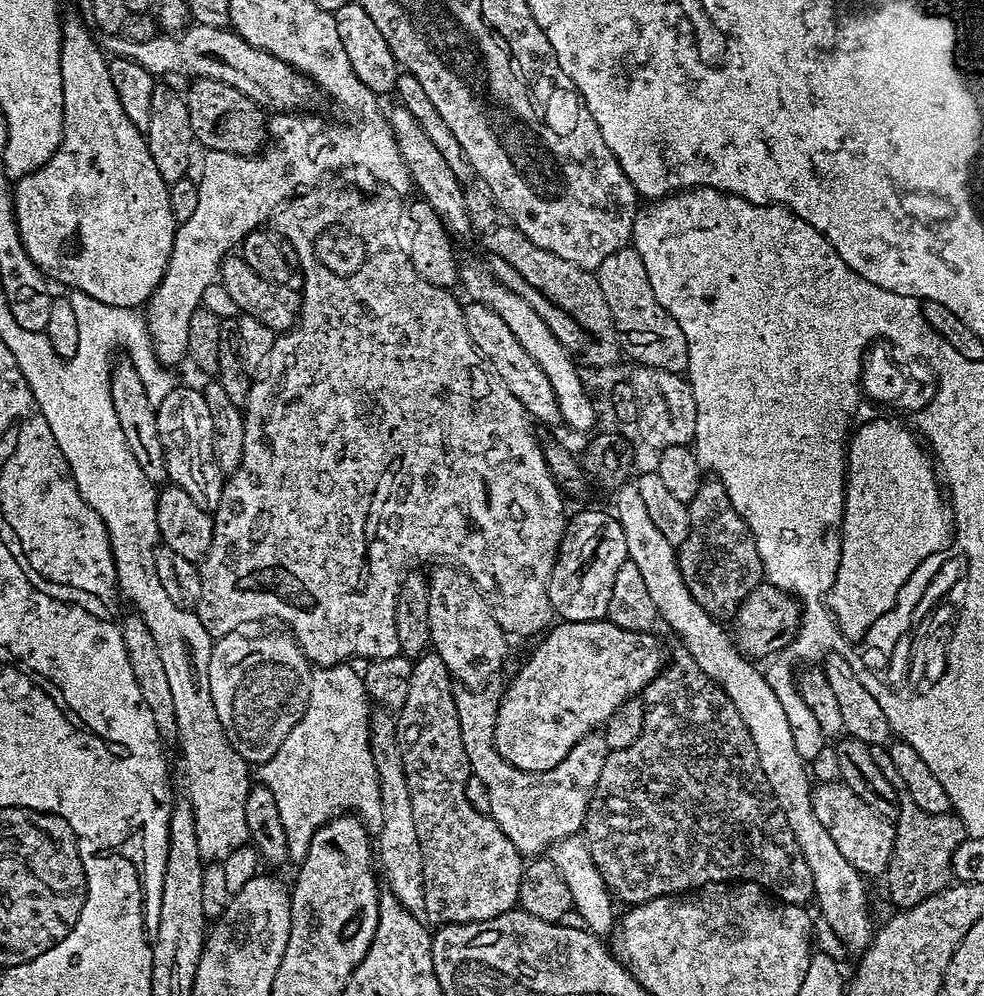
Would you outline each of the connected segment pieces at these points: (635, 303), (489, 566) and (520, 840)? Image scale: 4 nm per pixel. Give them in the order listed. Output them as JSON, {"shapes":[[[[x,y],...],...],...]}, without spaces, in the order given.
{"shapes":[[[[629,246],[610,254],[610,258],[606,258],[606,262],[602,262],[594,271],[598,286],[602,286],[602,294],[606,294],[606,306],[610,306],[623,355],[646,368],[687,373],[686,334],[682,334],[682,326],[670,318],[662,302],[654,298],[650,274],[646,274],[646,265],[635,248]]],[[[317,186],[305,191],[303,194],[293,196],[274,216],[277,232],[275,232],[275,235],[288,248],[290,246],[296,251],[296,258],[294,256],[294,260],[298,265],[299,271],[302,273],[300,319],[287,332],[277,335],[276,341],[274,342],[274,350],[270,350],[268,362],[262,369],[262,375],[259,378],[253,379],[248,400],[242,405],[244,429],[246,430],[246,442],[242,450],[242,462],[236,467],[236,471],[225,479],[224,489],[220,491],[220,501],[212,518],[214,538],[210,538],[210,550],[198,564],[200,569],[200,600],[197,601],[194,609],[196,617],[202,622],[202,626],[206,626],[209,634],[214,638],[219,638],[243,629],[245,627],[243,624],[248,624],[251,620],[264,620],[267,616],[277,616],[282,623],[289,624],[289,626],[284,626],[287,626],[290,629],[291,635],[295,636],[306,659],[316,666],[352,662],[355,661],[355,656],[360,660],[364,660],[363,662],[381,660],[382,658],[394,658],[400,655],[398,630],[394,630],[394,602],[400,589],[400,583],[403,582],[404,575],[407,572],[413,571],[417,566],[424,566],[420,564],[426,563],[427,560],[440,559],[436,561],[451,562],[453,565],[459,566],[463,571],[467,572],[470,579],[476,583],[476,587],[479,588],[481,594],[484,595],[484,601],[488,603],[488,609],[492,612],[492,617],[495,618],[500,629],[506,634],[511,634],[515,637],[514,635],[532,636],[535,632],[540,631],[540,633],[543,633],[554,620],[552,603],[548,597],[548,583],[550,582],[550,574],[554,570],[556,555],[560,549],[560,539],[564,536],[566,515],[564,516],[564,500],[560,497],[560,492],[562,492],[561,485],[557,484],[555,478],[552,477],[552,469],[546,459],[545,449],[543,447],[539,448],[536,445],[535,438],[532,437],[533,425],[530,423],[528,412],[522,406],[522,402],[518,402],[518,398],[514,398],[514,394],[510,394],[510,390],[506,390],[506,386],[502,386],[500,379],[492,373],[487,364],[485,364],[484,359],[474,350],[474,346],[470,342],[470,334],[466,334],[466,322],[464,321],[464,309],[461,301],[456,301],[452,297],[453,293],[449,289],[439,288],[430,282],[426,282],[426,278],[422,278],[414,270],[402,236],[400,240],[402,204],[400,208],[399,202],[396,201],[399,199],[389,198],[387,195],[384,195],[385,197],[364,197],[359,196],[356,192],[347,192],[344,188],[324,187]]],[[[463,686],[455,689],[456,709],[458,710],[458,722],[462,730],[462,746],[466,746],[466,758],[471,775],[482,778],[486,790],[490,793],[490,815],[494,822],[514,842],[514,846],[525,858],[536,858],[547,853],[552,844],[565,839],[568,836],[577,835],[584,827],[586,810],[592,797],[594,786],[598,782],[598,774],[602,774],[602,766],[606,762],[610,751],[603,735],[592,734],[587,739],[580,740],[558,766],[554,766],[545,772],[527,772],[518,770],[494,746],[494,726],[496,725],[496,711],[500,705],[497,693],[492,690],[477,690]]]]}

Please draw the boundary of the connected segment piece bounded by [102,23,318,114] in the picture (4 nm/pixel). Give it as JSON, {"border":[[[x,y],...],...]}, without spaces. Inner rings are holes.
{"border":[[[193,23],[179,32],[157,34],[154,38],[150,38],[150,42],[130,42],[123,34],[104,36],[102,47],[105,53],[111,54],[113,57],[138,62],[138,66],[142,66],[142,70],[146,70],[157,78],[188,76],[187,78],[226,82],[226,86],[234,86],[234,90],[246,94],[246,98],[250,98],[255,104],[260,105],[261,109],[273,108],[271,111],[276,114],[304,114],[315,109],[312,107],[316,104],[318,89],[309,76],[305,76],[297,68],[292,68],[286,62],[282,62],[282,58],[261,48],[250,46],[237,32],[228,28],[215,28]]]}

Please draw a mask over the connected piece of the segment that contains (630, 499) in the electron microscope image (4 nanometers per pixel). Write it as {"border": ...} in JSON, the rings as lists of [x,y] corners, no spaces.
{"border":[[[621,483],[615,492],[614,515],[616,521],[622,526],[622,534],[626,534],[628,559],[632,560],[634,566],[638,566],[638,571],[642,573],[642,579],[646,581],[650,599],[654,602],[659,619],[665,620],[684,639],[683,651],[691,656],[692,661],[728,695],[730,702],[734,702],[734,710],[738,710],[738,714],[742,714],[742,722],[746,722],[746,730],[750,730],[754,750],[758,750],[758,762],[762,766],[762,774],[766,774],[766,782],[770,786],[782,814],[786,814],[786,822],[790,826],[790,830],[794,830],[794,838],[806,858],[806,866],[810,866],[814,904],[820,907],[819,919],[828,924],[833,934],[841,940],[845,949],[863,950],[867,948],[874,935],[874,923],[872,924],[872,916],[868,913],[868,896],[864,893],[865,879],[858,869],[850,866],[850,862],[846,862],[846,858],[842,858],[838,846],[834,846],[834,838],[830,838],[830,834],[826,834],[826,826],[822,826],[822,822],[818,822],[818,817],[814,814],[812,805],[814,784],[810,779],[810,768],[798,754],[798,746],[794,746],[794,734],[790,734],[790,722],[786,722],[786,710],[782,710],[782,702],[778,702],[778,694],[774,694],[767,675],[761,669],[759,672],[756,669],[759,667],[736,647],[733,637],[729,633],[728,636],[724,633],[724,628],[720,625],[723,623],[717,617],[710,615],[694,599],[692,591],[686,586],[686,582],[680,574],[680,567],[676,562],[677,549],[670,542],[666,542],[664,535],[654,527],[654,521],[647,513],[646,505],[643,504],[635,483]]]}

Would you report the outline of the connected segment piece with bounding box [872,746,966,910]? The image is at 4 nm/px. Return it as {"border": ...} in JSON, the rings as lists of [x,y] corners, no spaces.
{"border":[[[876,746],[872,748],[872,753],[874,762],[878,762],[878,770],[882,770],[886,782],[894,786],[894,794],[898,794],[898,814],[894,821],[896,837],[886,873],[888,896],[896,903],[897,909],[913,908],[953,883],[952,859],[958,846],[966,838],[966,825],[952,812],[926,814],[926,810],[918,810],[918,806],[910,802],[906,786],[902,786],[902,778],[898,778],[898,770],[894,770],[888,748]]]}

